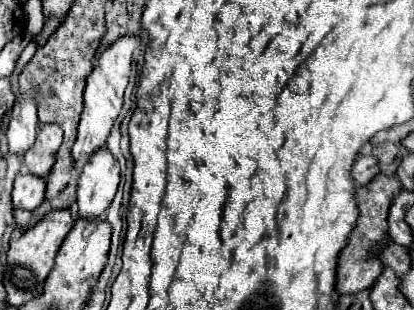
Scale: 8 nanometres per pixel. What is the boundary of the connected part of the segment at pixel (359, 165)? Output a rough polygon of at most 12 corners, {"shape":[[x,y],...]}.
{"shape":[[358,157],[350,171],[356,187],[378,175],[374,157]]}

